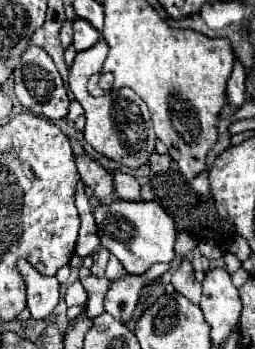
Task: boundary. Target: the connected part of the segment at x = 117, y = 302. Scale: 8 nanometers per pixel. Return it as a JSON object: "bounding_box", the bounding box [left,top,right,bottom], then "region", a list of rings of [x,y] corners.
{"bounding_box":[103,263,170,323],"region":[[[161,263],[161,265],[151,267],[143,277],[125,273],[121,279],[111,281],[109,291],[107,291],[107,295],[105,295],[105,301],[103,301],[105,311],[107,311],[107,313],[113,313],[113,317],[123,319],[123,321],[127,323],[127,321],[131,319],[131,315],[133,315],[133,309],[135,309],[135,303],[137,303],[137,299],[139,299],[141,289],[143,289],[151,279],[155,279],[155,275],[163,275],[165,271],[169,271],[170,267],[170,263]]]}

